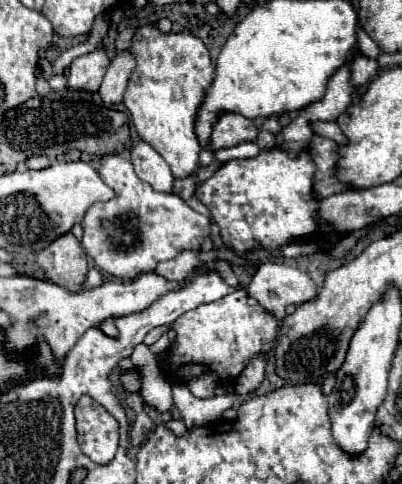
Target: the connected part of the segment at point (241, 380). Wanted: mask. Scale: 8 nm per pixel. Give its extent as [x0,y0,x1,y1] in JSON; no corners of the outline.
[235,354,266,395]

